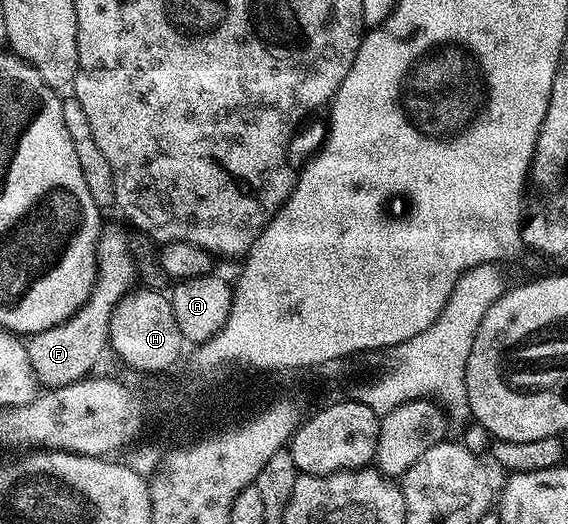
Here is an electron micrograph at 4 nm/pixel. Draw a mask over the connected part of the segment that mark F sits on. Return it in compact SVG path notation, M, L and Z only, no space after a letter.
M106 221L101 227L101 235L97 238L97 279L88 300L66 322L28 339L29 359L44 387L66 386L90 377L96 371L93 369L97 361L104 356L105 350L107 354L110 349L109 329L121 303L134 289L133 281L137 278L137 262L133 259L133 246L129 243L130 231L122 226Z

